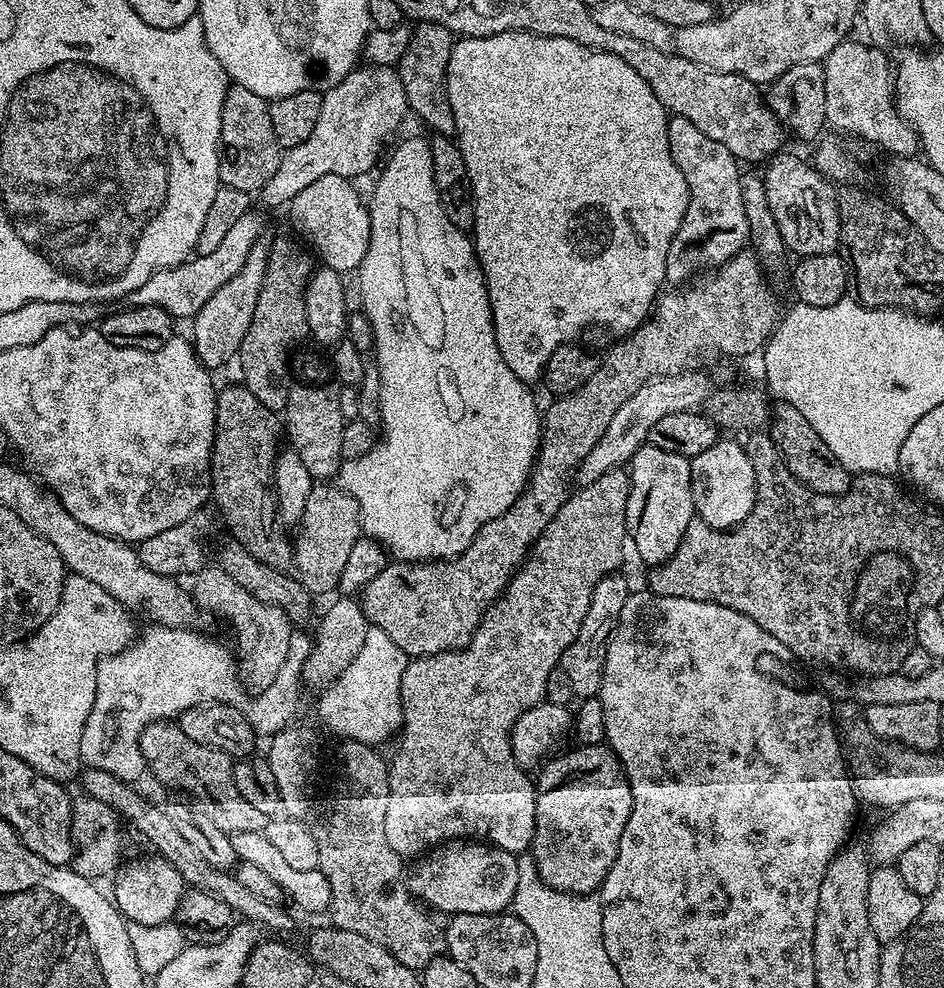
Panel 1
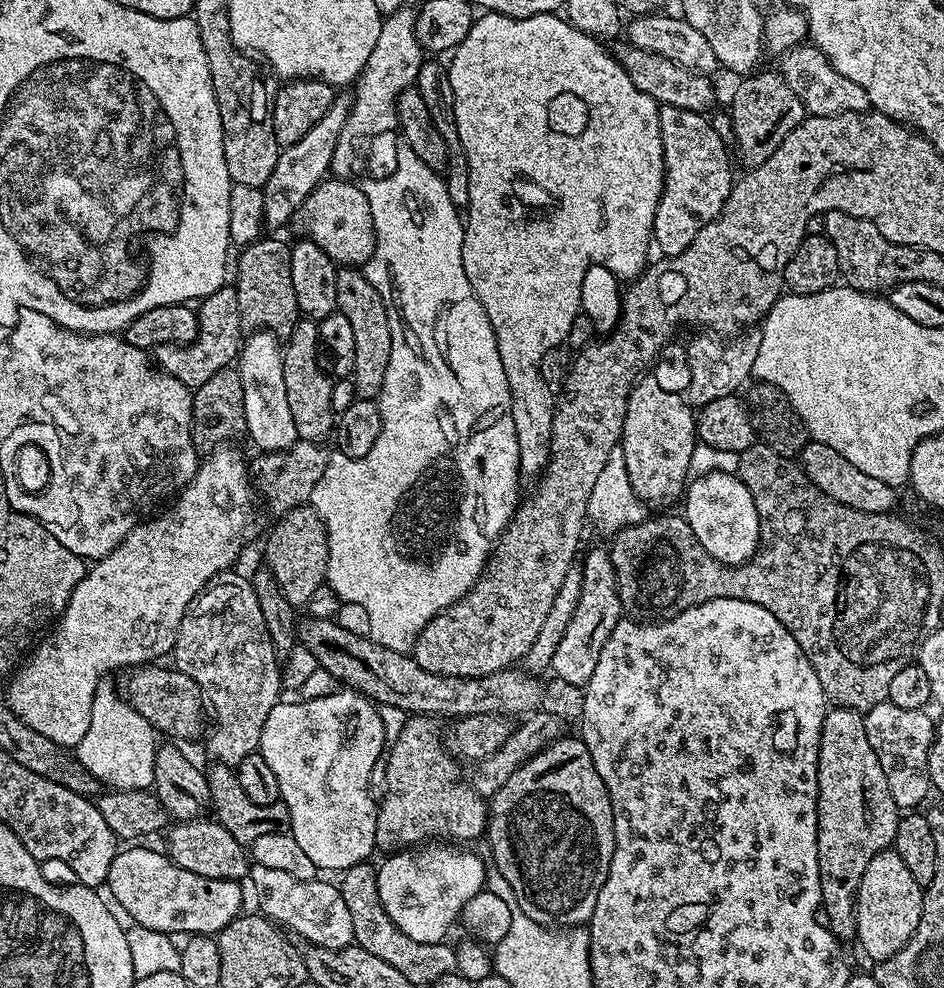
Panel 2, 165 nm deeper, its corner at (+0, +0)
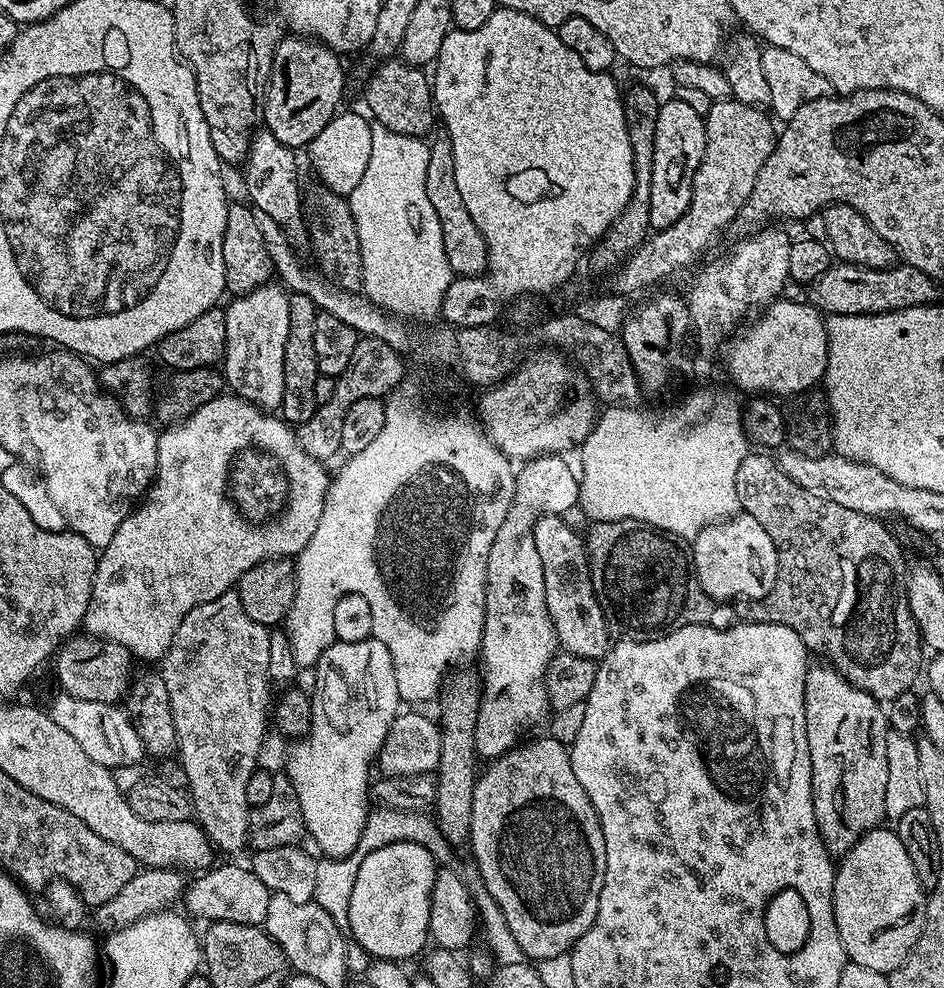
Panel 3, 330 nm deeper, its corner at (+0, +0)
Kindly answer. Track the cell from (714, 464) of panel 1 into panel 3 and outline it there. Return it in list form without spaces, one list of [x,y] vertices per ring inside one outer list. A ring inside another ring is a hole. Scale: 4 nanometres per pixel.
[[[737,514],[719,524],[706,526],[691,544],[690,563],[696,580],[711,600],[760,600],[770,594],[778,574],[778,554],[770,534],[766,534],[766,530],[758,526],[758,521],[753,516]]]

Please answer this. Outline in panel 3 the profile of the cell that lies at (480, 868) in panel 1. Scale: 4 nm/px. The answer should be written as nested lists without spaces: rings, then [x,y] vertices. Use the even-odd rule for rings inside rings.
[[[413,841],[394,842],[393,845],[383,846],[363,859],[350,897],[347,931],[350,936],[352,932],[353,938],[360,943],[361,950],[369,952],[372,960],[405,962],[404,960],[410,959],[411,956],[419,957],[425,951],[424,943],[428,944],[430,940],[428,919],[431,890],[437,869],[438,861],[430,850],[416,845]]]

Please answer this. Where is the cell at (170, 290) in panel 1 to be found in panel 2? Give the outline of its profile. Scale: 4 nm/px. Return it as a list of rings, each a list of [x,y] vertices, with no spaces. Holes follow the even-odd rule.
[[[339,91],[330,104],[330,109],[314,126],[305,134],[298,138],[294,146],[283,149],[274,166],[274,174],[263,186],[264,194],[264,222],[270,229],[280,228],[291,216],[295,217],[300,212],[306,198],[315,188],[323,183],[329,175],[332,167],[334,150],[338,146],[338,138],[341,137],[342,129],[349,117],[352,108],[352,95],[349,91]]]

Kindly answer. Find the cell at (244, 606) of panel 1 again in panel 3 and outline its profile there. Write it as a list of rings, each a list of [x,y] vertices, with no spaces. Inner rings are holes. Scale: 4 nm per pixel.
[[[229,590],[214,598],[214,602],[202,602],[192,607],[190,614],[182,618],[182,626],[178,626],[168,653],[158,664],[162,682],[166,682],[166,694],[170,694],[176,752],[188,779],[186,792],[192,802],[192,811],[200,827],[212,839],[213,847],[219,851],[221,848],[224,852],[240,852],[250,840],[246,782],[250,782],[250,774],[257,771],[256,759],[264,744],[264,730],[270,726],[269,633],[265,625],[254,622],[254,618],[242,610],[239,591]]]

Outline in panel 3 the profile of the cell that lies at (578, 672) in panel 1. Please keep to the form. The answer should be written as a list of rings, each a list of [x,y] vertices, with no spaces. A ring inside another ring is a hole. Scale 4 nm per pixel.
[[[539,516],[532,528],[534,546],[538,548],[538,558],[542,558],[546,606],[556,631],[557,645],[571,655],[596,662],[610,647],[610,620],[592,584],[592,566],[588,563],[585,541],[566,521],[564,516]]]

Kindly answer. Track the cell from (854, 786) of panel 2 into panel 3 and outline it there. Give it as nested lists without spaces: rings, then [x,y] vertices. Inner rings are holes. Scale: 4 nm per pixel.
[[[813,663],[806,674],[804,691],[806,742],[810,746],[814,818],[828,855],[842,858],[871,828],[881,827],[886,806],[886,738],[890,731],[881,701],[858,690],[831,664]]]

